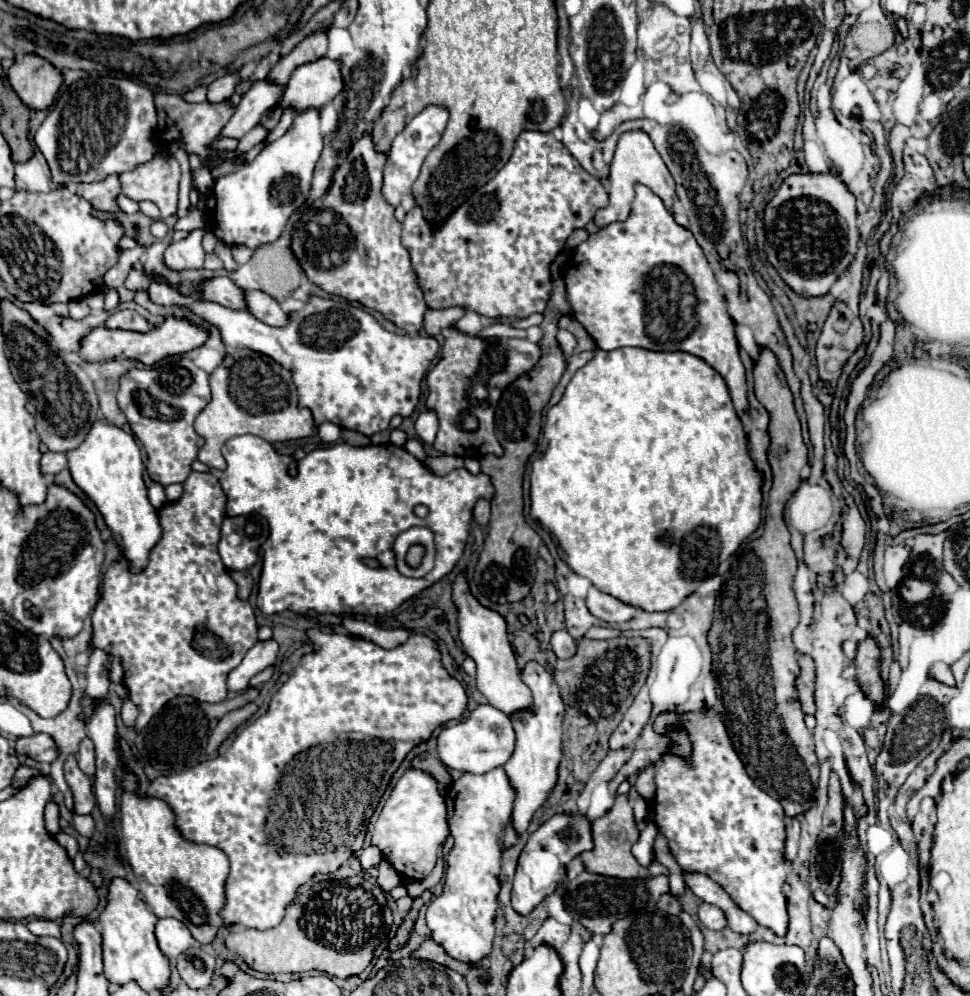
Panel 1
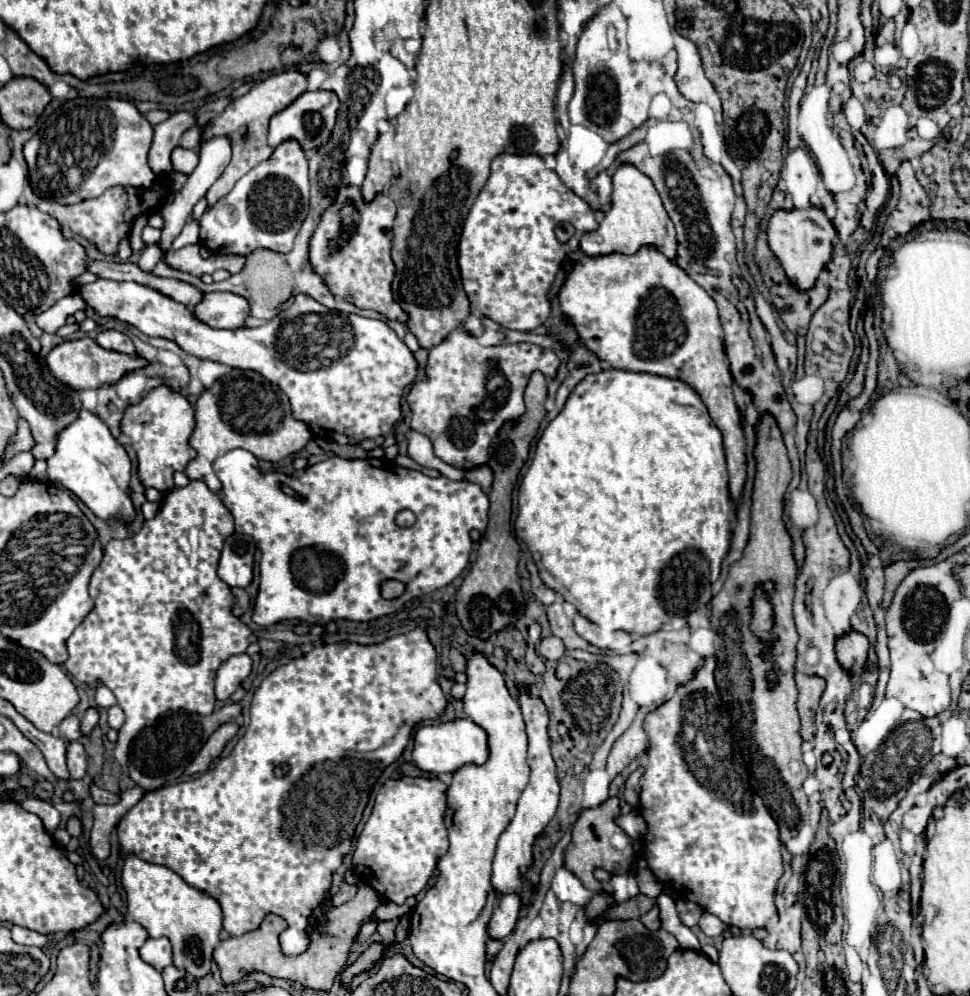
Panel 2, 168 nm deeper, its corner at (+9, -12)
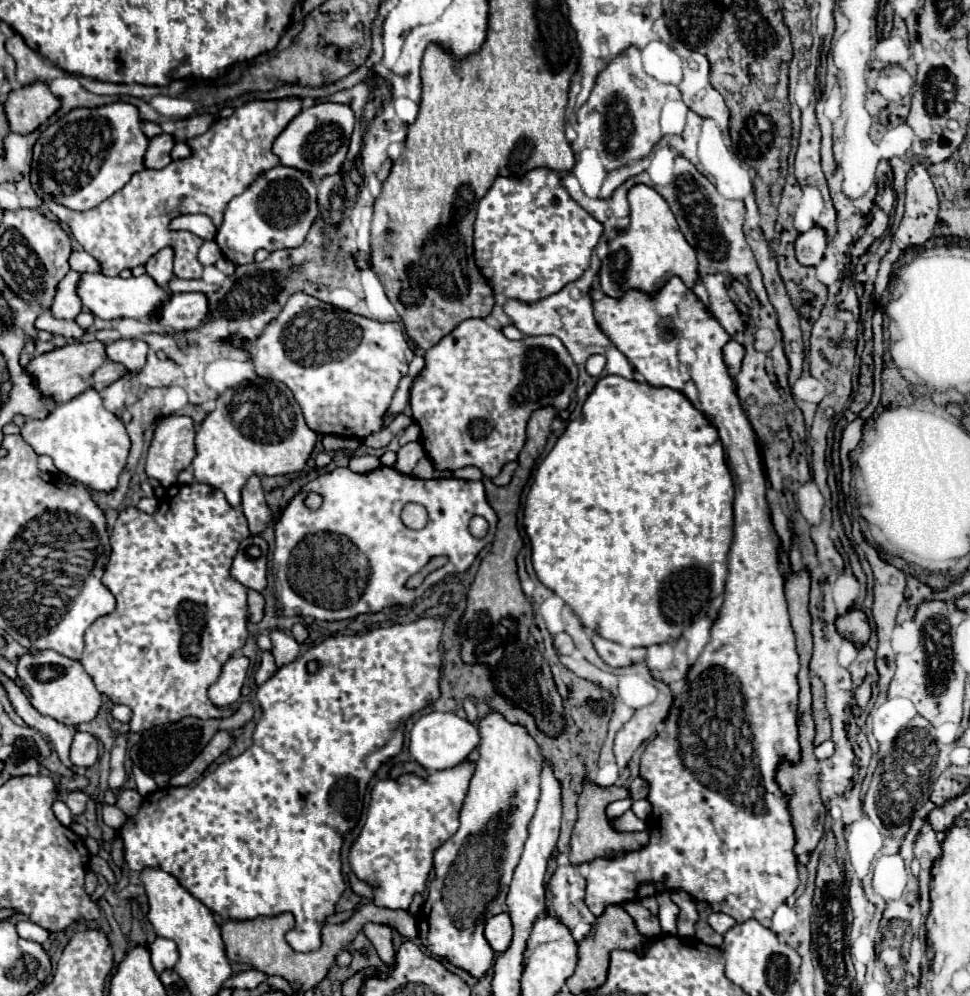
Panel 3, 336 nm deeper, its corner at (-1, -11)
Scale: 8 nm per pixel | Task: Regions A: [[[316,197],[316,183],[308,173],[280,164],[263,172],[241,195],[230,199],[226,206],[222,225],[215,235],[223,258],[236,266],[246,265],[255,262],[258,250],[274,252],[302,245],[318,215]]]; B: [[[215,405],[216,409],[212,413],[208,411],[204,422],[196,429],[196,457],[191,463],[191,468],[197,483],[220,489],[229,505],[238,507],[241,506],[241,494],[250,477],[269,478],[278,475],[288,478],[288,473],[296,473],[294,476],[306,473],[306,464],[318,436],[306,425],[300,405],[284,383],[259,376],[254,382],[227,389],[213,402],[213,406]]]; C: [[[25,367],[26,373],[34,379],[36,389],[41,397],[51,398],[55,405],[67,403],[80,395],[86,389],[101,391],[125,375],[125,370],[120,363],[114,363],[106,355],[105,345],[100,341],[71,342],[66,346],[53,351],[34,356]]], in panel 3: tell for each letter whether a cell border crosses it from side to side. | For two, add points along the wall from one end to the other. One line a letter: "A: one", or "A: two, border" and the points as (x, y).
A: one
B: one
C: one

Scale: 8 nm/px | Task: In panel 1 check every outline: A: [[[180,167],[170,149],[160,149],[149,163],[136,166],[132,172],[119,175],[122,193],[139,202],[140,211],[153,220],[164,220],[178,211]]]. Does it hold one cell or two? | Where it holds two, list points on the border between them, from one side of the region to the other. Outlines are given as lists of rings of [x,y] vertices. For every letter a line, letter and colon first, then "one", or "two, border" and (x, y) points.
A: two, border (139, 202), (144, 199), (152, 201), (158, 207), (161, 218)

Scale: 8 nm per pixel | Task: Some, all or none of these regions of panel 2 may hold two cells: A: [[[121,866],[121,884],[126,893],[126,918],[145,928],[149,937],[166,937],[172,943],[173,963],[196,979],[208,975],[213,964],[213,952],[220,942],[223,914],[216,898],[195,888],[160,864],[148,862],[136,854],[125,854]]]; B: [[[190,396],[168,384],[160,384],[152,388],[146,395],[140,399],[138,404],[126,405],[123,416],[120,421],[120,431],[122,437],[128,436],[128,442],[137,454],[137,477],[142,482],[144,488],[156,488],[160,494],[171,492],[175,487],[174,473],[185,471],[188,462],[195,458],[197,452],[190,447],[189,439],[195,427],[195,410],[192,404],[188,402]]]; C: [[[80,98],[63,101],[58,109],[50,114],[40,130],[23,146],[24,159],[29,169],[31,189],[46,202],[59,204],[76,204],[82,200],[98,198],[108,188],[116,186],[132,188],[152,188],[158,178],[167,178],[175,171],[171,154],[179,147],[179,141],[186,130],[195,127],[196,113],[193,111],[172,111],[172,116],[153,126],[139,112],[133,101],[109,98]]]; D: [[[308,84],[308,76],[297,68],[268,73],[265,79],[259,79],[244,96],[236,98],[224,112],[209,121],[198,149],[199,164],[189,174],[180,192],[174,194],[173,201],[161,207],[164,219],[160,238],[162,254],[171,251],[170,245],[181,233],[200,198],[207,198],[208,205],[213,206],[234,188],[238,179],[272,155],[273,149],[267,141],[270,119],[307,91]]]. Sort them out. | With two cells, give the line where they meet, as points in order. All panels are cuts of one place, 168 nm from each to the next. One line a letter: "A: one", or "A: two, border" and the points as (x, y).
A: one
B: one
C: two, border (153, 126), (153, 135), (151, 145), (148, 148), (147, 161), (148, 166), (158, 177)
D: two, border (203, 139), (225, 134), (231, 140), (231, 158), (220, 175), (207, 189), (205, 196)

